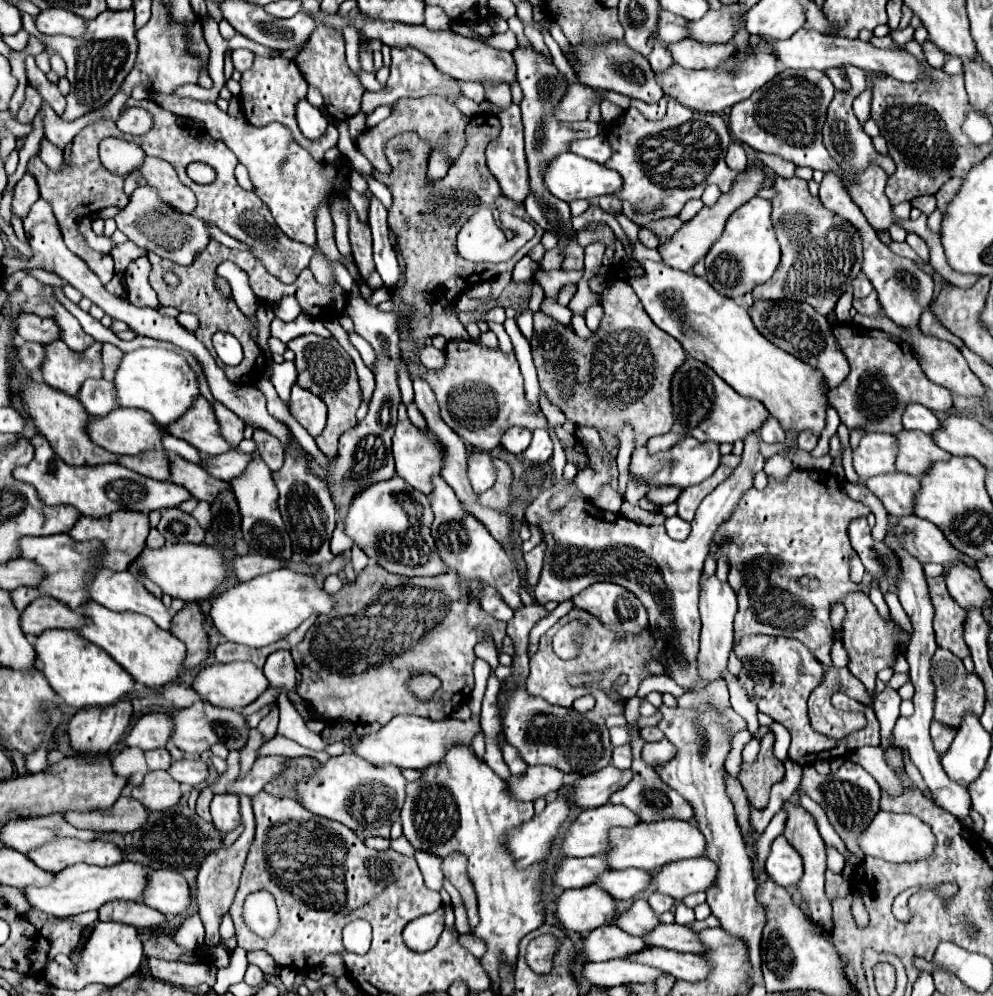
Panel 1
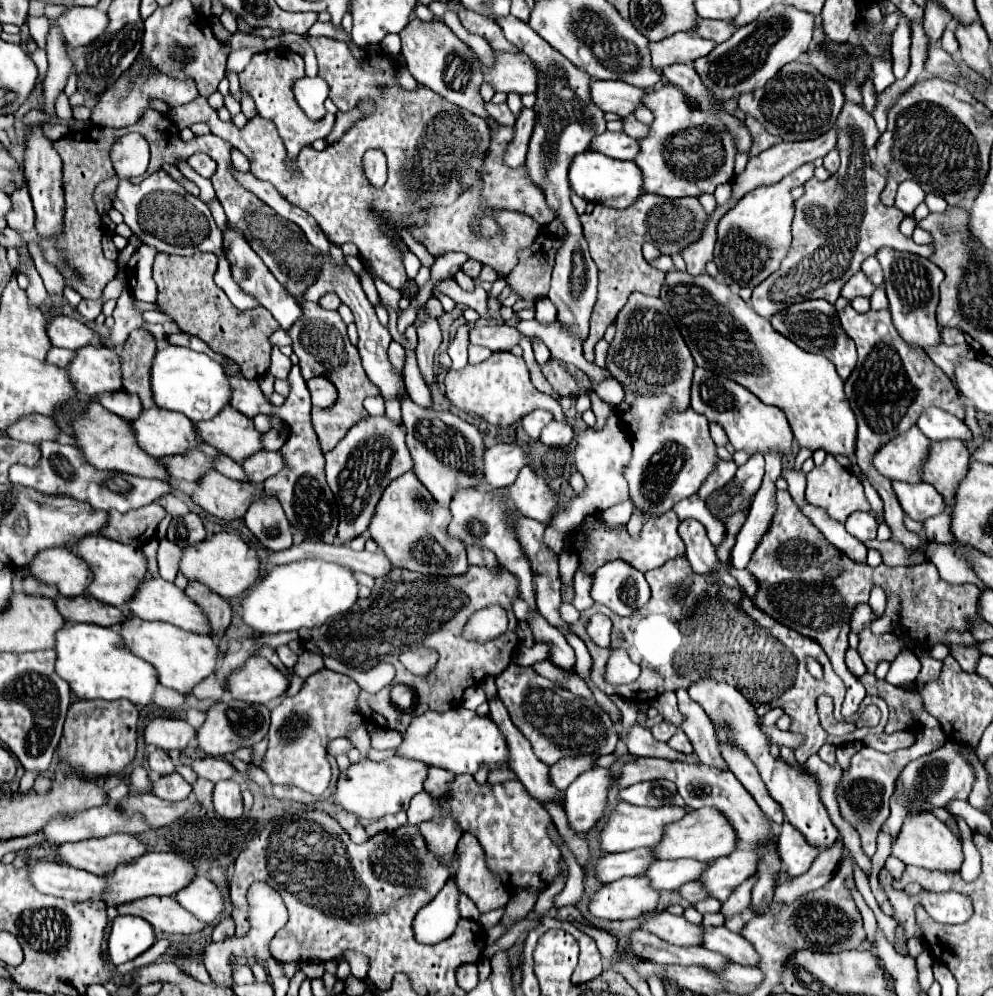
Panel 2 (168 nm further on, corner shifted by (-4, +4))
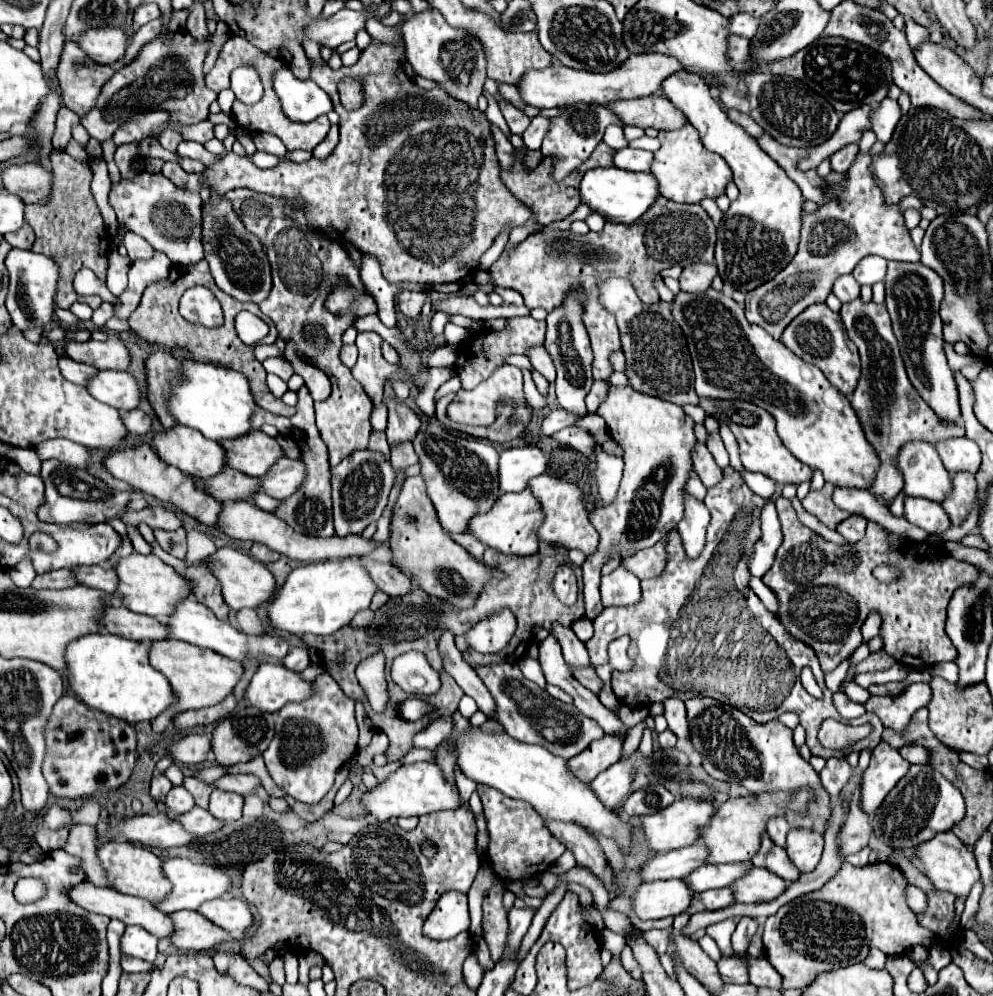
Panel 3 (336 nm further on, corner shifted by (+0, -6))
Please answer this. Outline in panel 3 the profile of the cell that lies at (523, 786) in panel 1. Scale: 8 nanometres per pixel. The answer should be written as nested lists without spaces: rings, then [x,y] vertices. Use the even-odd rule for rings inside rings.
[[[610,733],[604,735],[598,741],[592,741],[584,753],[578,753],[568,761],[570,771],[580,779],[580,781],[594,781],[598,773],[614,765],[622,757],[622,745],[624,745],[624,735],[618,733],[612,737]]]

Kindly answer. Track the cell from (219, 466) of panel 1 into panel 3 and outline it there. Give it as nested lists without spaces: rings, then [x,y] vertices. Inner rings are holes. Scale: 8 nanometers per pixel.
[[[282,457],[260,481],[262,483],[262,491],[278,501],[282,501],[284,497],[290,497],[290,493],[296,493],[296,489],[304,483],[304,461],[296,459],[288,459]]]

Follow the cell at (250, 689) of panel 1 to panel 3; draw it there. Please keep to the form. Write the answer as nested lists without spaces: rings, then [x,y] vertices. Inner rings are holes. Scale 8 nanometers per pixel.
[[[262,663],[254,673],[244,699],[264,711],[280,711],[286,703],[300,703],[314,693],[314,683],[304,681],[300,673],[284,669],[282,663]]]

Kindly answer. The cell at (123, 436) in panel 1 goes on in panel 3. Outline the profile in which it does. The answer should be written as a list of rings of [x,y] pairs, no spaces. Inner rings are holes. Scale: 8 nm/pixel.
[[[176,425],[172,429],[166,429],[164,433],[156,433],[154,435],[154,447],[156,453],[160,455],[162,461],[166,461],[168,465],[178,467],[180,471],[204,479],[204,477],[214,477],[216,473],[220,473],[220,469],[226,467],[226,451],[218,441],[208,441],[202,433],[198,433],[192,427],[186,425]]]

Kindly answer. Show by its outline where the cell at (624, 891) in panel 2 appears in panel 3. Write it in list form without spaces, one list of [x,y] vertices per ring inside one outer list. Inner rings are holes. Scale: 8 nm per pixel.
[[[682,879],[644,883],[634,893],[634,911],[640,919],[660,919],[684,913],[696,893]]]

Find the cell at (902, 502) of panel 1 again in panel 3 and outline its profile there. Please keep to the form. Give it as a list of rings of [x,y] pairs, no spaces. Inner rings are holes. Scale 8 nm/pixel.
[[[906,497],[904,505],[906,505],[904,517],[912,525],[928,533],[942,533],[950,527],[950,517],[946,515],[940,503],[932,503],[928,499],[918,499],[918,497]]]

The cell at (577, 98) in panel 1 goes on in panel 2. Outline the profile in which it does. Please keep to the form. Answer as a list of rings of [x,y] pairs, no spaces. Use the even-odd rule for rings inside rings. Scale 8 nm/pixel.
[[[594,79],[590,83],[590,99],[596,103],[602,111],[616,113],[620,117],[626,117],[634,111],[638,103],[642,103],[642,97],[646,95],[644,89],[638,89],[624,81],[600,81]]]

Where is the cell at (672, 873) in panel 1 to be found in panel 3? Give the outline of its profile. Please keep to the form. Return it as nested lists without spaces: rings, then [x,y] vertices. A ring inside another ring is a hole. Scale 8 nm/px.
[[[754,867],[746,877],[738,879],[734,885],[730,885],[738,903],[764,903],[780,897],[788,883],[768,869]]]

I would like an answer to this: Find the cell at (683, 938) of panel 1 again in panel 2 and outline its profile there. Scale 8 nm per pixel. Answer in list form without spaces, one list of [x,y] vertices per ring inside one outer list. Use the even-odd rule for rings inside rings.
[[[702,927],[702,947],[722,953],[726,959],[740,963],[740,965],[758,965],[758,955],[752,945],[742,939],[738,933],[728,931],[722,927]]]

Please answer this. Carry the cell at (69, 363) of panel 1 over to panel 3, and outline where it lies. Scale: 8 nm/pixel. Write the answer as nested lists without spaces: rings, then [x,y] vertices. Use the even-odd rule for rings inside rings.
[[[100,371],[86,385],[88,393],[118,411],[132,411],[140,405],[140,385],[126,371]]]

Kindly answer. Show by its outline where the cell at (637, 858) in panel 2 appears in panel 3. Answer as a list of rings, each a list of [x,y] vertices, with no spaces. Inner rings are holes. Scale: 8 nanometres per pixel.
[[[696,843],[690,847],[654,855],[650,861],[646,861],[640,867],[640,875],[644,881],[688,877],[688,873],[692,873],[692,869],[698,869],[706,863],[708,863],[708,855],[706,855],[704,845]]]

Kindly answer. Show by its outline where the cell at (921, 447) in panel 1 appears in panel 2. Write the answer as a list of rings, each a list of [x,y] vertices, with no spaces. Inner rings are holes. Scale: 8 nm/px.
[[[946,439],[944,443],[930,443],[928,459],[924,459],[922,481],[930,483],[946,501],[952,501],[956,485],[966,475],[970,453],[958,439]]]

